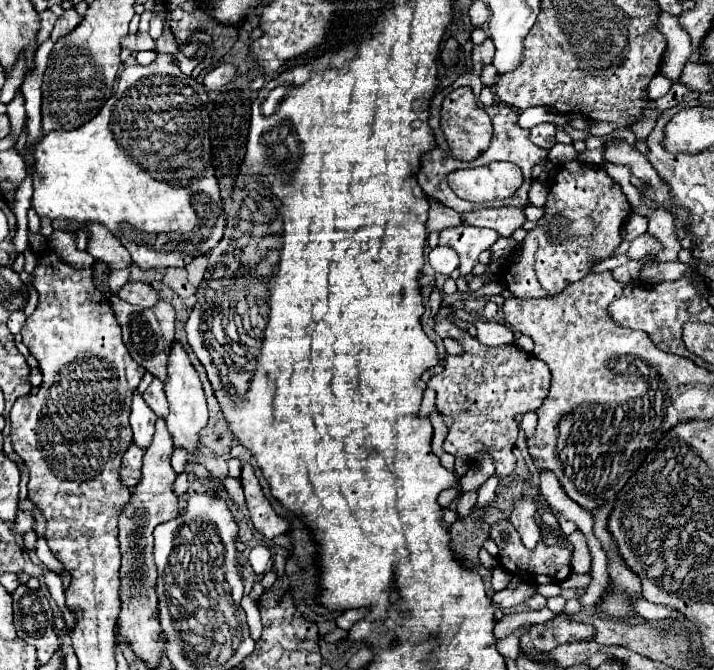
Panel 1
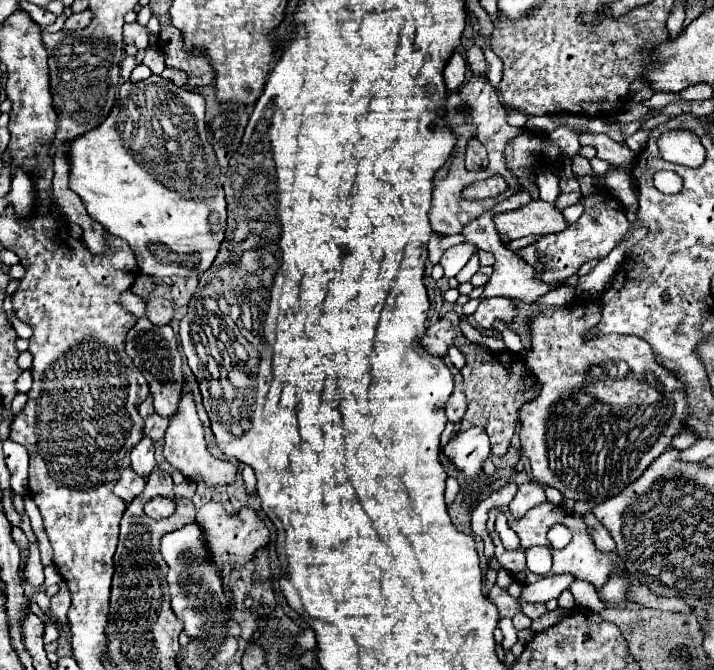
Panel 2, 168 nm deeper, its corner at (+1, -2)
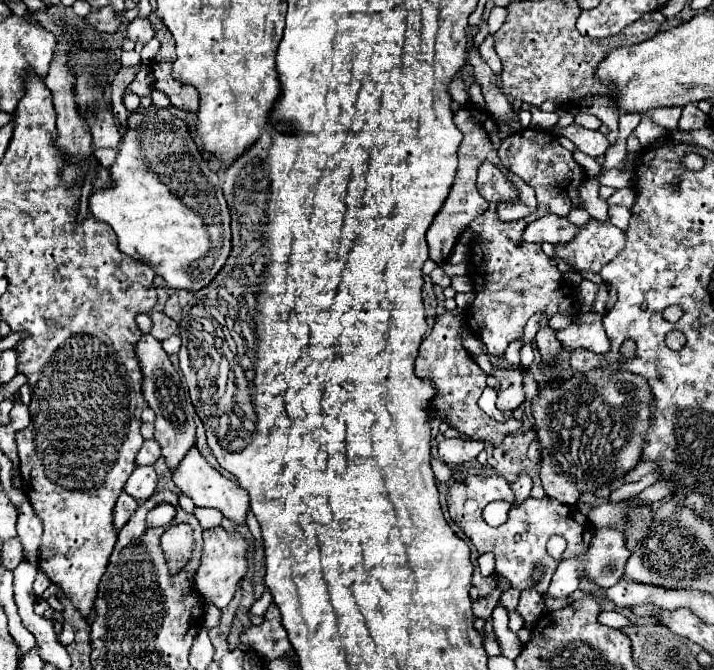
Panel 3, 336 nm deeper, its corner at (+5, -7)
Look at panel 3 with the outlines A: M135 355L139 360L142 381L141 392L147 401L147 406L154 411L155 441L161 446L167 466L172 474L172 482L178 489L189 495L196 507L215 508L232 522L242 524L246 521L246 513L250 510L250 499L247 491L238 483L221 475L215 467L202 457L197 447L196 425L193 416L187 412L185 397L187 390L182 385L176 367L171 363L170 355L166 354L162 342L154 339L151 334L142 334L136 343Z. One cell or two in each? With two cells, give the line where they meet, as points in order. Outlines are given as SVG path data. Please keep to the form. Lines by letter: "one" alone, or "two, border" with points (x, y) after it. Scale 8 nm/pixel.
A: two, border (194, 446), (183, 458), (170, 470)

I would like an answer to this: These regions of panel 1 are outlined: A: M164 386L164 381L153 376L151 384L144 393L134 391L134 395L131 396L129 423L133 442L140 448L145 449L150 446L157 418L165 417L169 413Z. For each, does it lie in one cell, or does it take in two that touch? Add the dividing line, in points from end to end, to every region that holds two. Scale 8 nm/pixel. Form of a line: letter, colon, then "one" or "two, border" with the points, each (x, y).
A: two, border (143, 393), (142, 397), (145, 402), (159, 416)

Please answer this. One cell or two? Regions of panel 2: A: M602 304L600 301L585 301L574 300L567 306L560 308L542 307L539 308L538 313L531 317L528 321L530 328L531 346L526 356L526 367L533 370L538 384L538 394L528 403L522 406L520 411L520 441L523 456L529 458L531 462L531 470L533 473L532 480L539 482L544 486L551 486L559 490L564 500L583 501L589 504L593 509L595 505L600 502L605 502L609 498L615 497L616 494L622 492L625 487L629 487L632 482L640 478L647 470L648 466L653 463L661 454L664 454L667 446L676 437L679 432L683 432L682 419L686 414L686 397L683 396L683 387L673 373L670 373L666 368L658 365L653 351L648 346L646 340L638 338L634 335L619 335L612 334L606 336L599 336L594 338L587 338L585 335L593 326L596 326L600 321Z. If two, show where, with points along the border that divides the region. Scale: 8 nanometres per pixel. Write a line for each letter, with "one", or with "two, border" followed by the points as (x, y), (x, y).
A: one

